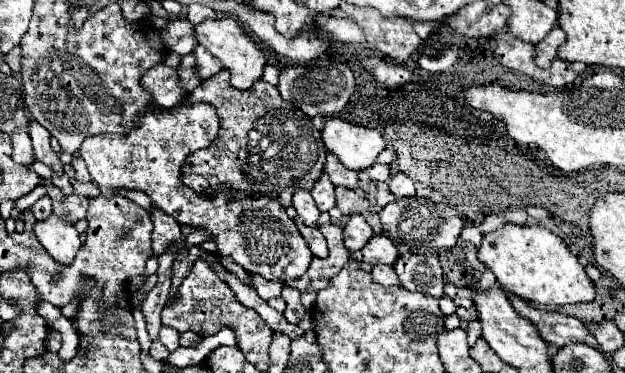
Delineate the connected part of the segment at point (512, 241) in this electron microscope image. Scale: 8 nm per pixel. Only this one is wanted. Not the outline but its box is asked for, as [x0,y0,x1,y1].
[477,223,595,307]

